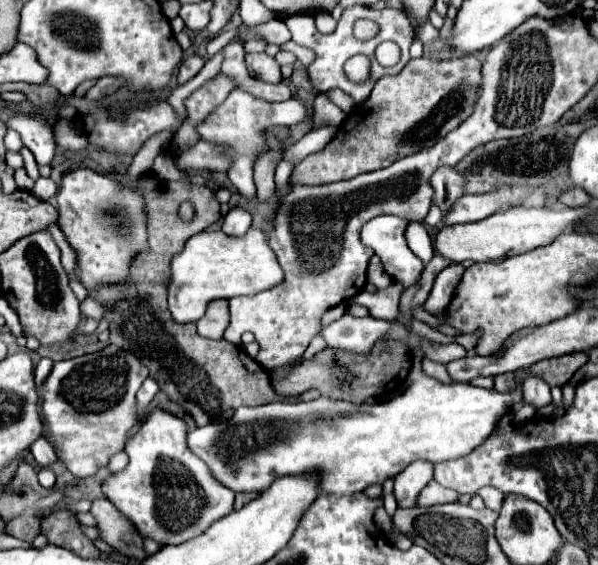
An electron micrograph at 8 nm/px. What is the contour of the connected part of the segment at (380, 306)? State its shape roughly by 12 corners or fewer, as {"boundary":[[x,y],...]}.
{"boundary":[[392,282],[384,290],[362,290],[354,302],[372,316],[398,318],[404,286]]}

